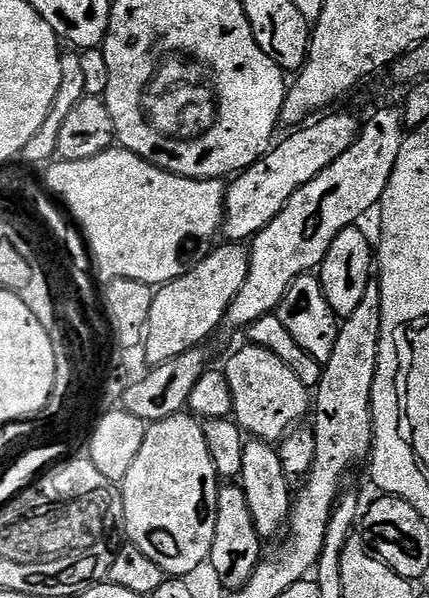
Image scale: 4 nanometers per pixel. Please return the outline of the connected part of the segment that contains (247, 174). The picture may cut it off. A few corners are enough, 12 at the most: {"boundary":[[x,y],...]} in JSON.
{"boundary":[[360,122],[295,129],[227,185],[224,234],[242,244],[352,148]]}

